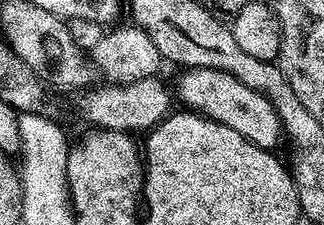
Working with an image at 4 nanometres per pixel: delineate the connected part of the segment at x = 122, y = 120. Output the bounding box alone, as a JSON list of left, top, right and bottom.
[76,75,173,133]

